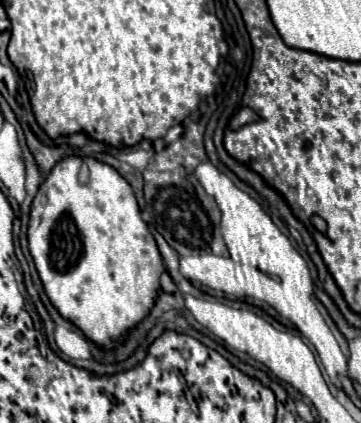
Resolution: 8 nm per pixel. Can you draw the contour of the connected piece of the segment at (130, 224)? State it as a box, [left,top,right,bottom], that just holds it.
[28,155,164,347]

